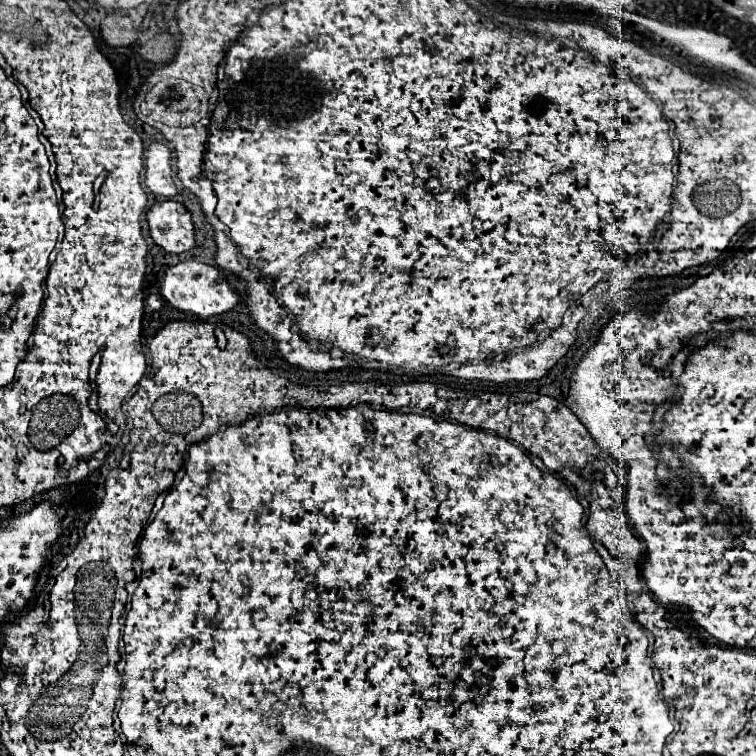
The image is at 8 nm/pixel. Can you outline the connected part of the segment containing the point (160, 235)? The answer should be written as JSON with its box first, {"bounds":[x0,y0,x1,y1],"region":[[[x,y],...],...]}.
{"bounds":[147,201,195,253],"region":[[[159,201],[147,211],[149,235],[153,241],[169,251],[183,253],[195,247],[191,213],[177,201]]]}

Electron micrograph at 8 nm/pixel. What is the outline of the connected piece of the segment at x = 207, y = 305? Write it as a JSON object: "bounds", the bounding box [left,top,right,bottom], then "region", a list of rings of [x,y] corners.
{"bounds":[161,261,239,319],"region":[[[183,261],[183,263],[177,263],[175,267],[169,267],[163,275],[161,295],[173,309],[183,311],[183,313],[193,313],[199,319],[221,315],[233,309],[239,299],[217,267],[211,267],[199,261]]]}

